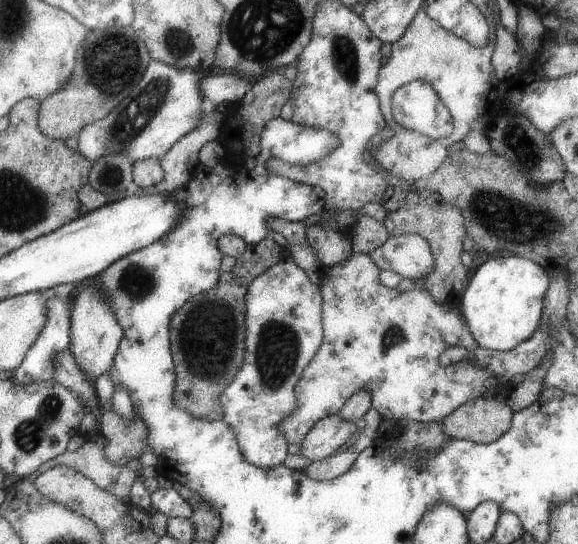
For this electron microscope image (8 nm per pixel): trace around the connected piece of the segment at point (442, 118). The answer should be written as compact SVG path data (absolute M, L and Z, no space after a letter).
M412 79L393 93L394 120L405 129L431 139L447 137L452 117L429 82Z

